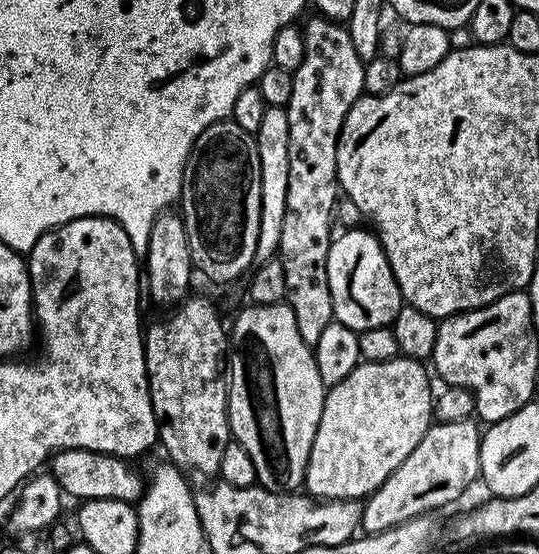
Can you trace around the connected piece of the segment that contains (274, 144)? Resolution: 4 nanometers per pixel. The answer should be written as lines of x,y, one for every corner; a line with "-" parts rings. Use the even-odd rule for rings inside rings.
267,106
261,127
253,134
257,159
261,159
261,223
257,231
255,261
272,260
279,252
281,227
285,223
285,198
289,192
289,115
284,107

